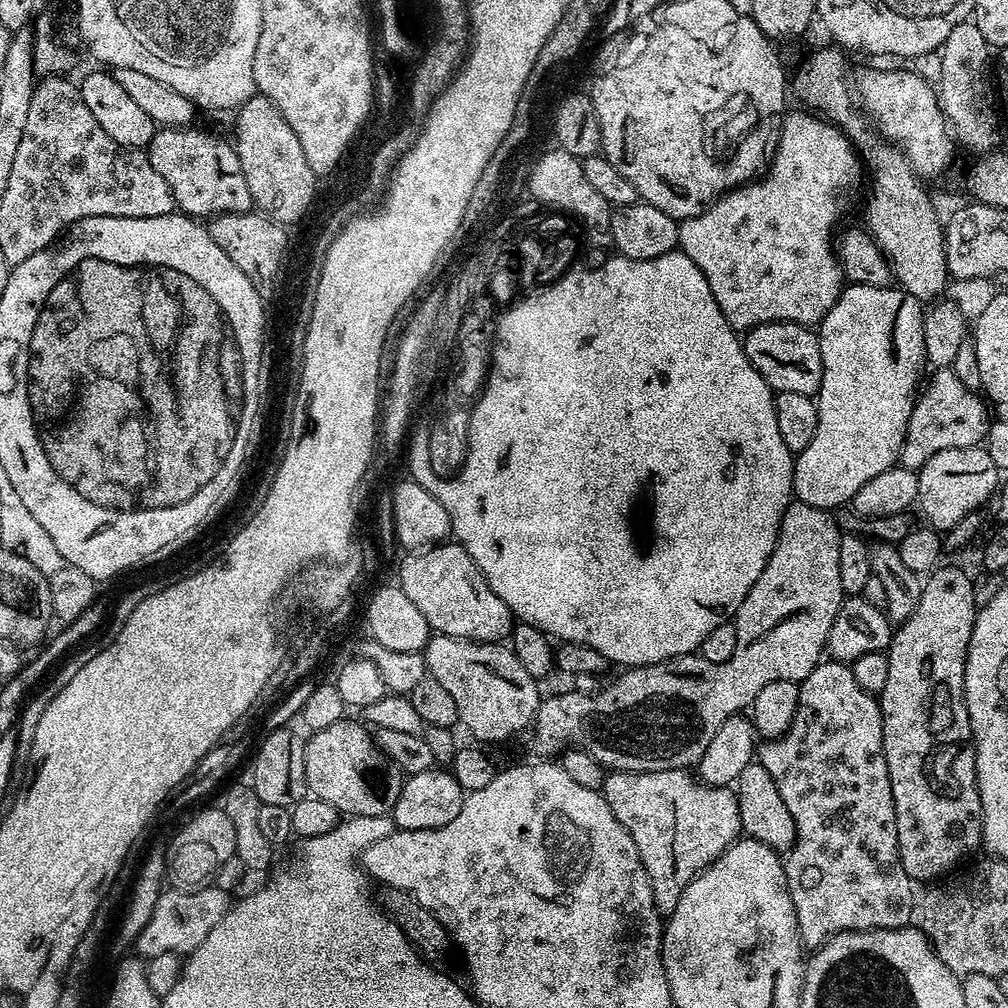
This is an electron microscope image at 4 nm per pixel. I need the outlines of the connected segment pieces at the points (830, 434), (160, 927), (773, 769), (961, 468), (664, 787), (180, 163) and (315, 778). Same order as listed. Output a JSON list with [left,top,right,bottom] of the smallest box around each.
[[792,284,926,510],[134,886,230,958],[758,662,914,950],[918,447,1002,530],[602,768,741,914],[146,126,253,218],[304,718,406,818]]

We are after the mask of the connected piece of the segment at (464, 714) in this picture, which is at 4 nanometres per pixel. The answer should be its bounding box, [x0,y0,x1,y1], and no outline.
[423,636,542,743]

